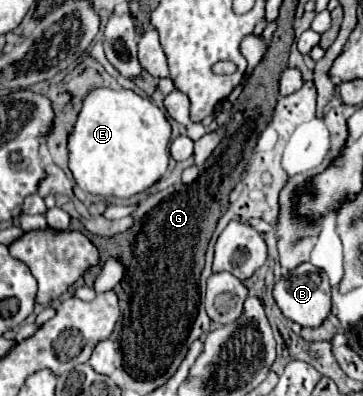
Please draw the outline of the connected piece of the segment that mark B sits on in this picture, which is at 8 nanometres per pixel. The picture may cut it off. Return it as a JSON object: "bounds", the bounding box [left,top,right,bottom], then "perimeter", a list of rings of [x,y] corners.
{"bounds":[272,262,332,328],"perimeter":[[[304,262],[300,264],[298,268],[286,272],[276,284],[274,284],[274,290],[272,290],[272,296],[278,304],[278,308],[282,310],[282,314],[292,320],[292,322],[298,322],[300,326],[310,326],[310,328],[316,328],[324,322],[324,318],[330,314],[330,308],[332,308],[332,302],[330,302],[330,284],[328,284],[328,276],[318,270],[316,266]]]}

